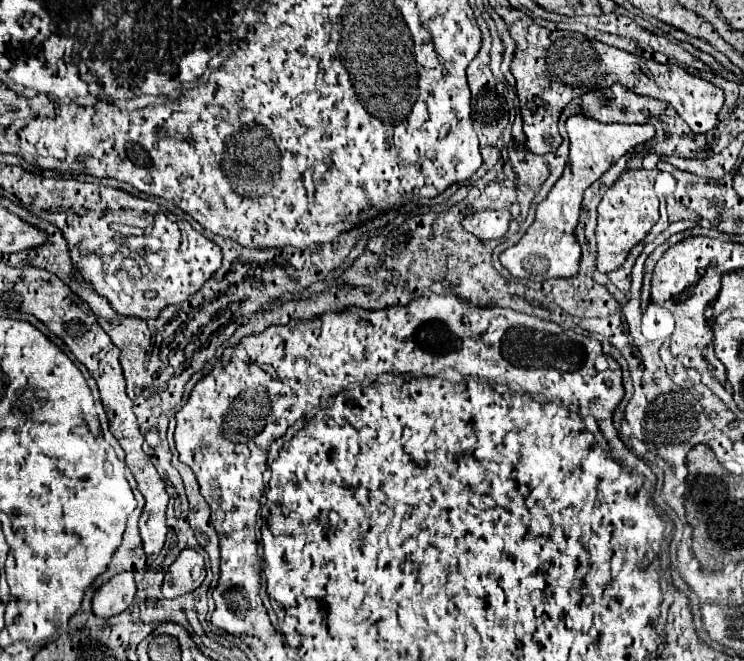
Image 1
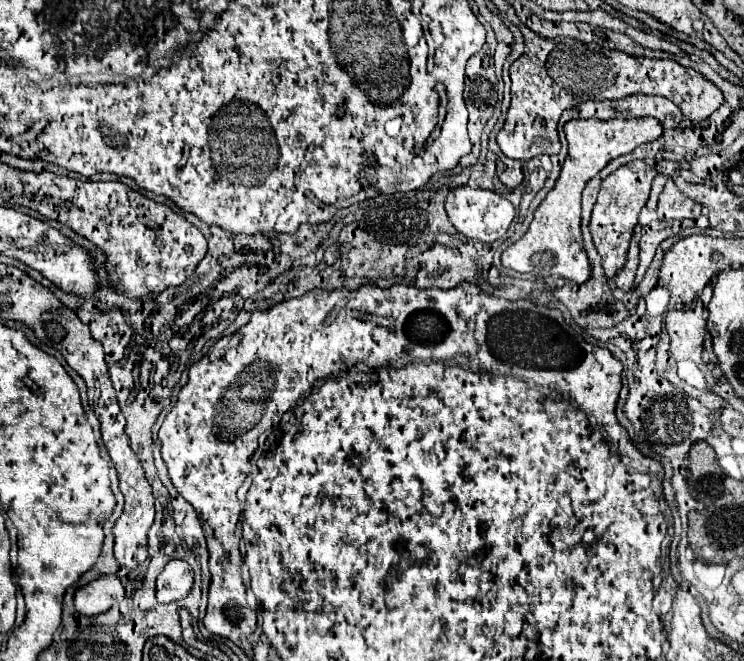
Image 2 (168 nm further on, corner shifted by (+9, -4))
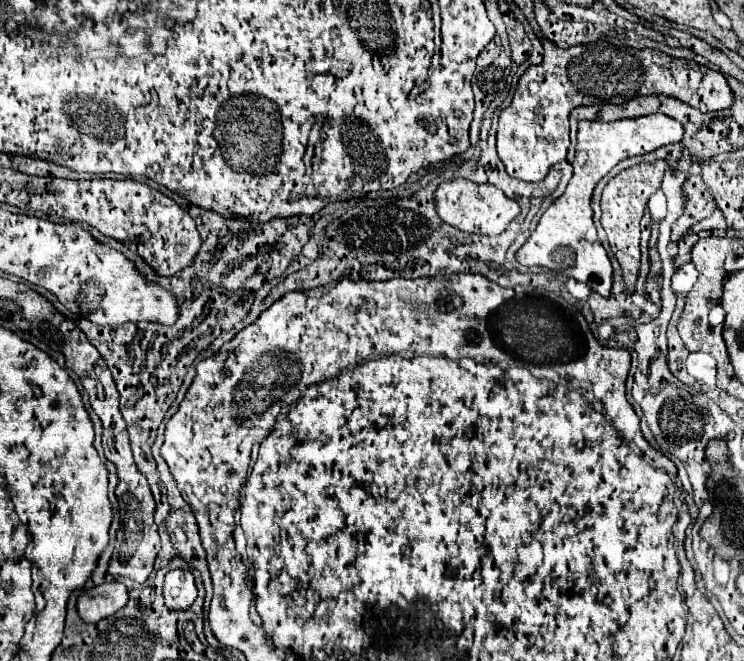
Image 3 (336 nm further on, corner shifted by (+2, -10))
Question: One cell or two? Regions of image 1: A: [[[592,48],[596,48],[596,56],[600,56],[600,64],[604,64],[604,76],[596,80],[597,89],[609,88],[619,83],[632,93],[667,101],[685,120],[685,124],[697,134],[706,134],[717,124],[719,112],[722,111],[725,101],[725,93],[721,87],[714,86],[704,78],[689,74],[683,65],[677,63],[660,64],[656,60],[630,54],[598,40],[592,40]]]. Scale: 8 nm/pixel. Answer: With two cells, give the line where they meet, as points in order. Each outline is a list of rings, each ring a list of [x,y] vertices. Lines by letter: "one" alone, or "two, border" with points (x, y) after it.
A: one

